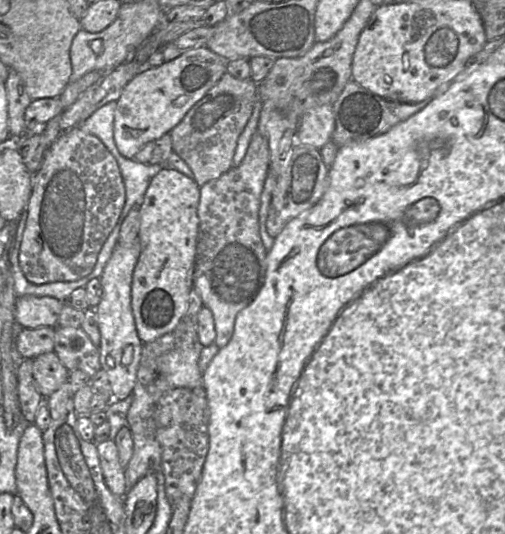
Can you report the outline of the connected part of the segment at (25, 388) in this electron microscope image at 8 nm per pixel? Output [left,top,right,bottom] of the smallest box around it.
[17,358,45,423]

